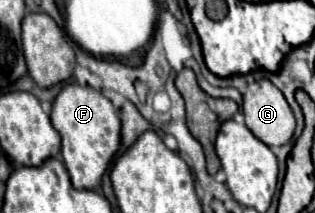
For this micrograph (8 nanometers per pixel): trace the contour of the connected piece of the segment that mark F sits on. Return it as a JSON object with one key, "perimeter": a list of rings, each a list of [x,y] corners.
{"perimeter":[[[68,84],[56,96],[50,118],[52,118],[52,126],[62,136],[62,156],[74,188],[78,190],[100,188],[102,176],[120,148],[122,126],[120,126],[118,110],[100,90],[94,90],[90,86],[80,86],[80,84]]]}

